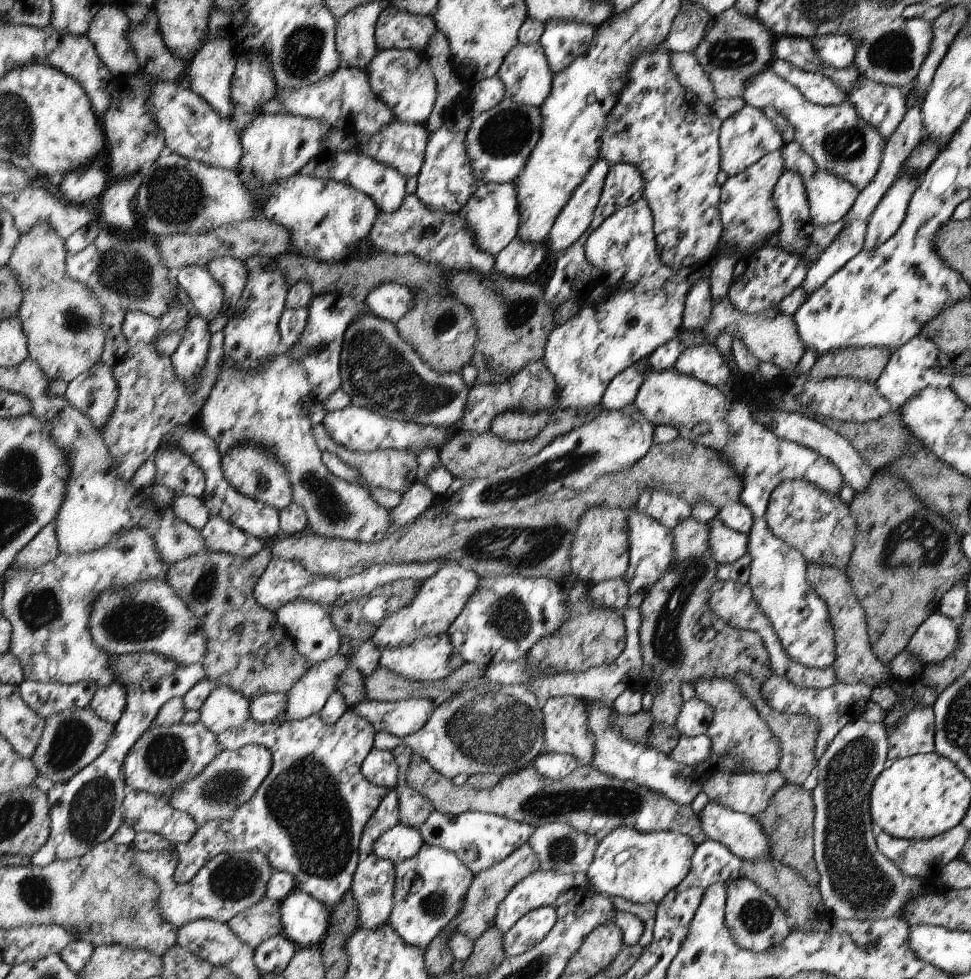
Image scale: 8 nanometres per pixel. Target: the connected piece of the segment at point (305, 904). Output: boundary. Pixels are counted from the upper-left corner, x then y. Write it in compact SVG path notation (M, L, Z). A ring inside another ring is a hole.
M296 888L281 902L282 934L299 947L319 947L327 934L331 908Z

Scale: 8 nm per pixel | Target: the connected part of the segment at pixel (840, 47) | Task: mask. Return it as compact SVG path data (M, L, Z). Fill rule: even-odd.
M847 33L814 37L812 41L825 65L839 69L850 66L855 61L856 46Z

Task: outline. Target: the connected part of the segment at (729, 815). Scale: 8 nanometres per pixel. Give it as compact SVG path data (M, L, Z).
M712 801L707 804L698 816L701 822L701 829L706 838L721 842L742 861L759 861L765 856L765 853L771 856L771 838L765 834L763 826L758 819L744 813L737 813Z

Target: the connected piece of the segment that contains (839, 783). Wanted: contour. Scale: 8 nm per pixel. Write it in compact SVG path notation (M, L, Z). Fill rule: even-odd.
M862 716L846 724L828 745L827 751L816 762L818 766L817 786L811 791L815 815L813 820L813 854L817 870L821 876L818 888L830 912L830 918L861 921L882 921L898 916L913 899L926 891L927 880L905 875L892 859L879 851L876 838L872 833L871 790L876 780L889 763L890 739L887 726L882 723L869 723Z

